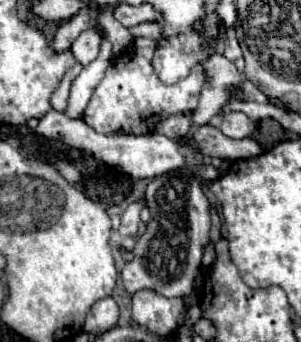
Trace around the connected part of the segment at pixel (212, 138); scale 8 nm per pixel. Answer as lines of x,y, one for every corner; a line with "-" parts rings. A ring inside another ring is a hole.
212,125
198,127
194,133
194,139
196,139
200,151
210,157
238,161
238,159
248,159
248,157
256,157
256,155
264,153
264,147
258,141
254,141
250,137
240,139
240,141
230,139

